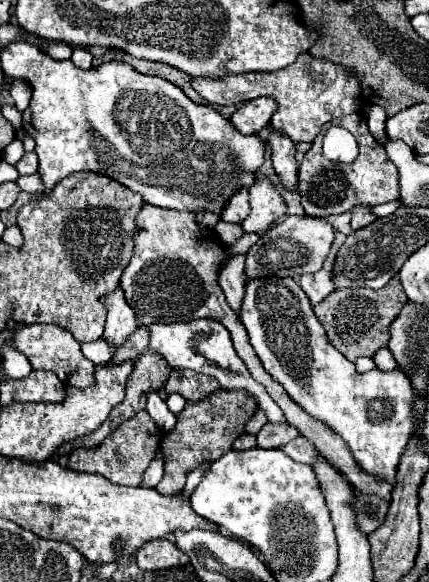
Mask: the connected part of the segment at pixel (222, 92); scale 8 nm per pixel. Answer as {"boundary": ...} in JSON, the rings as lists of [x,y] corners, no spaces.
{"boundary":[[[308,52],[300,54],[296,62],[284,70],[226,74],[224,78],[190,76],[190,84],[206,102],[220,106],[232,106],[256,96],[272,96],[278,102],[278,112],[272,116],[270,126],[292,142],[312,142],[328,122],[356,112],[360,98],[360,84],[352,72],[346,68],[340,70],[332,62],[316,60]]]}

